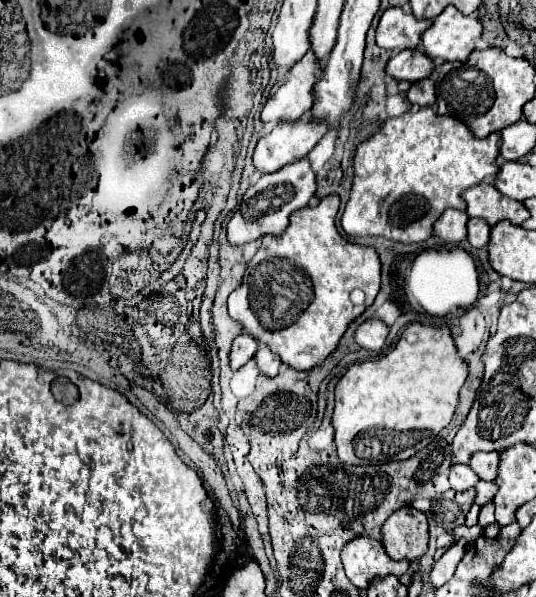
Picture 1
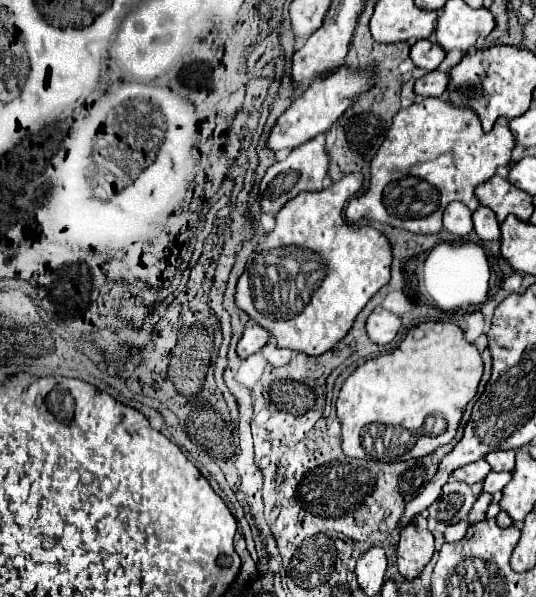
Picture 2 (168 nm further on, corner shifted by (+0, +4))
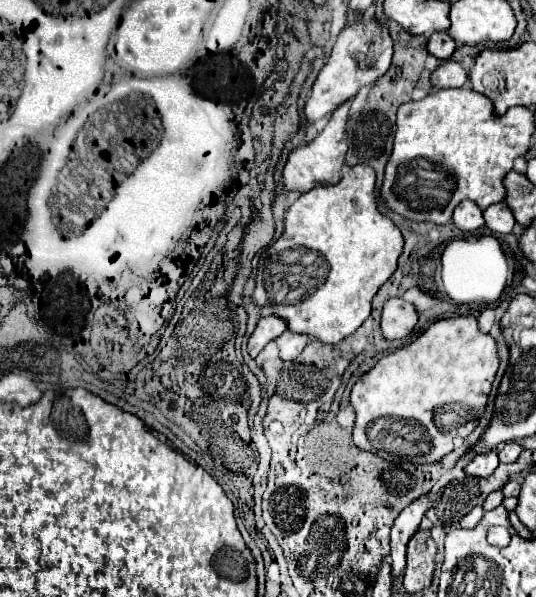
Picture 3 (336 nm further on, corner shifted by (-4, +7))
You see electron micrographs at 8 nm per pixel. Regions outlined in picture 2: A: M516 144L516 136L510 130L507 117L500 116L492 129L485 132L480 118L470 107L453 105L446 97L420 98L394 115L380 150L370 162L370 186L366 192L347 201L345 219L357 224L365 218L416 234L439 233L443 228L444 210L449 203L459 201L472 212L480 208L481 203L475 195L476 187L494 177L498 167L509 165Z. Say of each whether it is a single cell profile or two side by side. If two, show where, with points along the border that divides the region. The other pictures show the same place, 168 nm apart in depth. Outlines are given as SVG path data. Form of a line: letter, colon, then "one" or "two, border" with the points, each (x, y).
A: one

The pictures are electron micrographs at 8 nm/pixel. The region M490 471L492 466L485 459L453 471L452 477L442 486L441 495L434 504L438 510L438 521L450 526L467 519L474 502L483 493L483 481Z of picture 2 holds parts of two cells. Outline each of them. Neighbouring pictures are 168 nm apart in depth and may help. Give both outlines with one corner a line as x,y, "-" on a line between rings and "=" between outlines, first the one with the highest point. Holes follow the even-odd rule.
482,459
459,467
452,472
452,477
456,478
457,481
467,483
467,485
473,485
483,482
490,471
492,471
492,466
485,459
=
449,478
441,489
441,495
435,501
438,521
447,526
456,524
457,521
467,519
474,502
483,493
483,482
467,485
456,478

